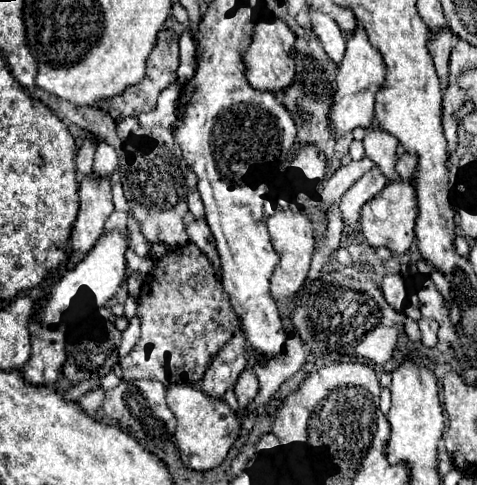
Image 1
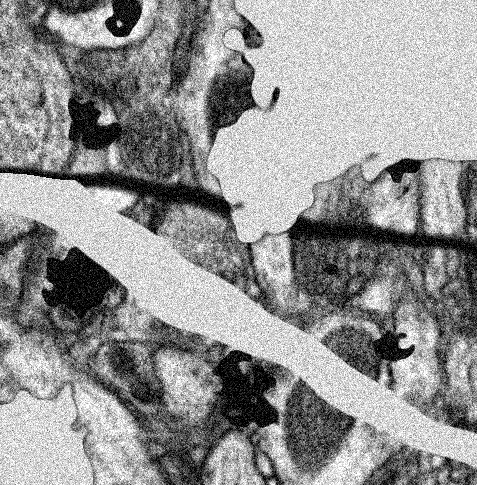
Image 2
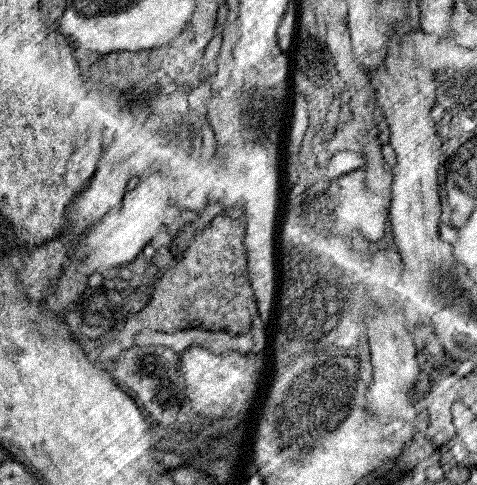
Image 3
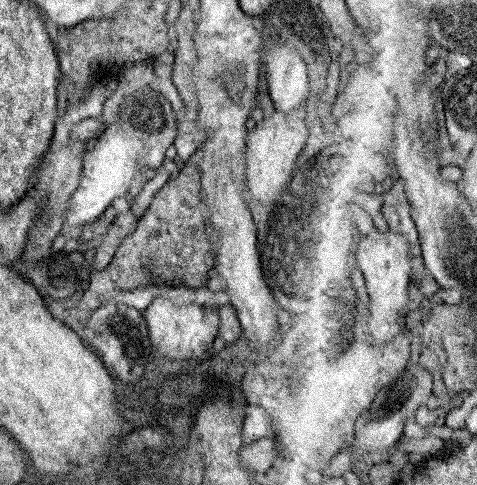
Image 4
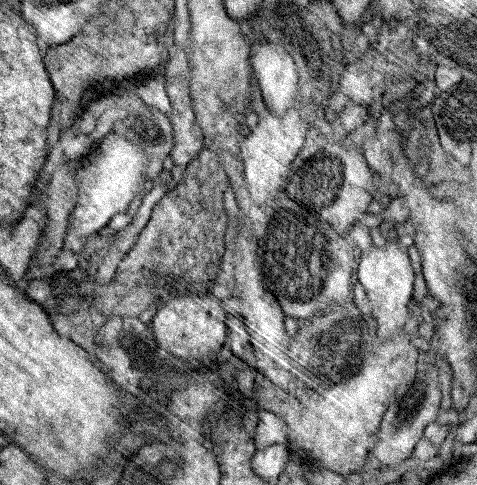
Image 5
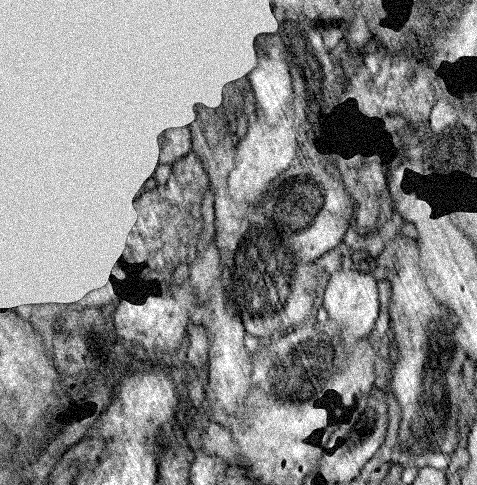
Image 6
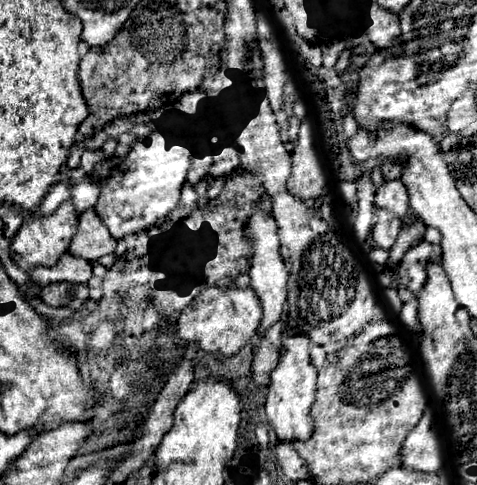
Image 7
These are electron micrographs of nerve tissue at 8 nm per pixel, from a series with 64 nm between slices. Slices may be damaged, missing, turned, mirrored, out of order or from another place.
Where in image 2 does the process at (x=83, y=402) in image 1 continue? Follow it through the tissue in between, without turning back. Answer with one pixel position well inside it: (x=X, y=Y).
(x=81, y=348)

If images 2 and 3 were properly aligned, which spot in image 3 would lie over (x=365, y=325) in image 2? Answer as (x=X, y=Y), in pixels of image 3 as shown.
(x=339, y=360)

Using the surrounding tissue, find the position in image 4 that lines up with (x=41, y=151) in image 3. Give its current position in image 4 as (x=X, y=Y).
(x=0, y=117)

